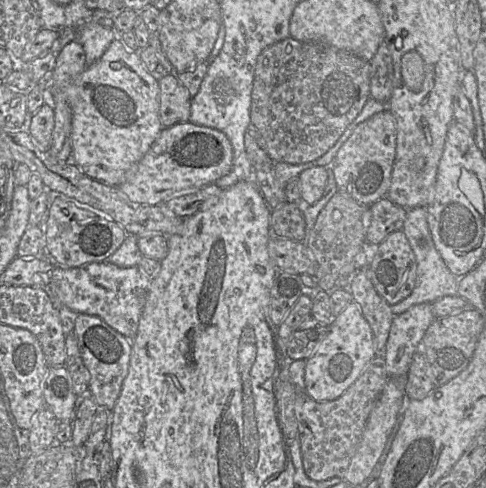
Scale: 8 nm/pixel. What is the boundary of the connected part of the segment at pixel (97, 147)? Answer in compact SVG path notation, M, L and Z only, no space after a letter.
M120 37L102 57L68 86L72 113L71 156L88 177L119 186L147 153L163 126L160 120L159 80L144 66L139 52L128 50Z

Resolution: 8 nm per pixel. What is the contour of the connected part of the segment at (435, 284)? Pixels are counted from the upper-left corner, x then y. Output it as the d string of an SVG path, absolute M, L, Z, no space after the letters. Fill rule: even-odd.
M414 207L407 209L402 231L405 234L415 256L416 280L413 291L407 298L395 305L390 305L394 316L407 311L414 305L421 303L433 303L442 297L457 295L458 281L460 278L456 277L449 270L434 245L427 223L426 208Z

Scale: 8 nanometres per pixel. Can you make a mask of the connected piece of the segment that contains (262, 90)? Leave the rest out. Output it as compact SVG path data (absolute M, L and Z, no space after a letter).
M289 36L264 49L258 57L250 119L261 134L265 149L274 162L302 164L325 154L358 116L369 98L369 61L328 45L301 42Z

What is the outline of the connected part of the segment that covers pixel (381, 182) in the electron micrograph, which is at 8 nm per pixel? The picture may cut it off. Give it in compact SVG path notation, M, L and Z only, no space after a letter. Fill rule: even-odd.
M389 110L380 111L357 125L331 161L338 192L346 193L365 205L386 197L395 155L395 118Z

